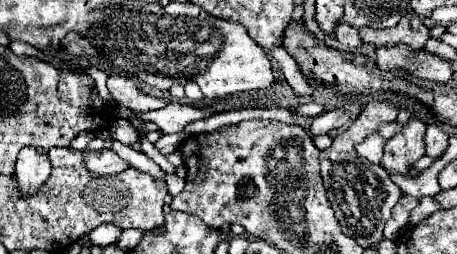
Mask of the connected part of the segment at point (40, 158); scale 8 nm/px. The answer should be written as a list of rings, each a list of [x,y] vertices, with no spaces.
[[[24,147],[18,153],[16,177],[24,195],[36,193],[48,177],[48,155],[44,151],[38,151],[36,147]]]

